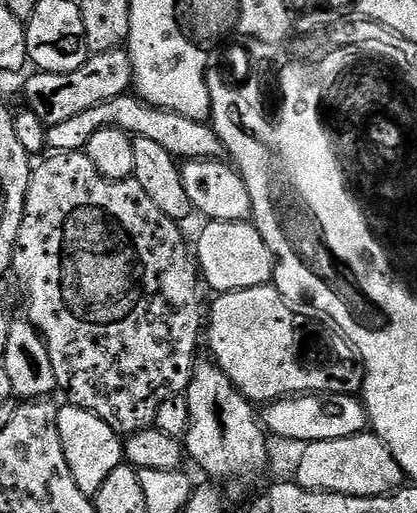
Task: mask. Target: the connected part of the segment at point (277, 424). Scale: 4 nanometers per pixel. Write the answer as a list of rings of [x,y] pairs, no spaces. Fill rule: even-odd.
[[[302,393],[268,402],[263,409],[263,425],[270,434],[289,441],[326,441],[366,432],[369,416],[360,396],[351,393]]]

